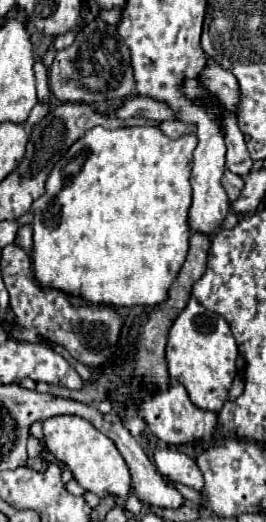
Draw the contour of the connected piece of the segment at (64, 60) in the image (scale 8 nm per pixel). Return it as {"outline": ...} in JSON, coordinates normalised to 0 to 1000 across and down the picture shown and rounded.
{"outline":[[[380,34],[342,38],[282,73],[259,92],[214,100],[207,119],[184,134],[184,169],[229,195],[282,199],[365,199],[387,215],[425,207],[508,176],[508,149],[492,130],[492,100],[470,77],[447,69],[440,50],[387,42]]]}

